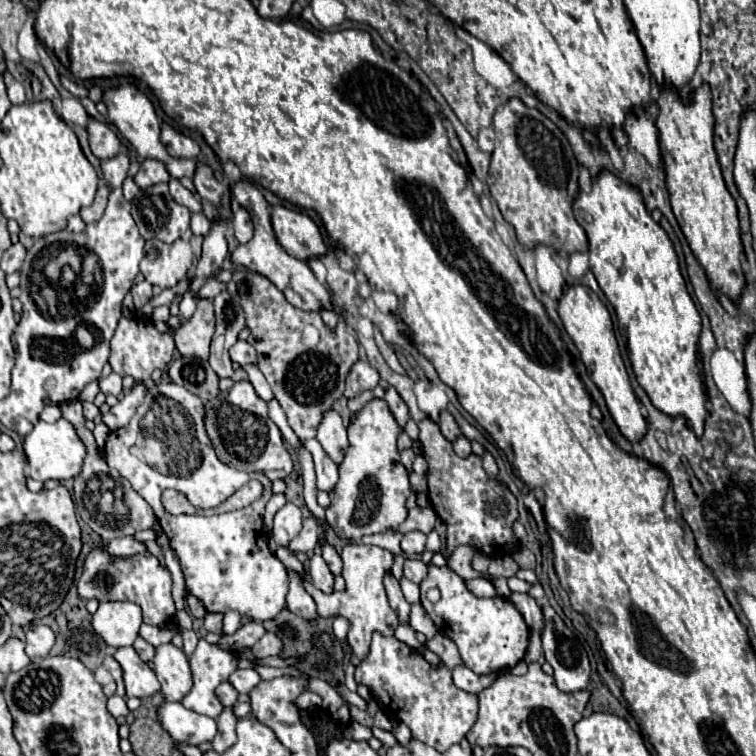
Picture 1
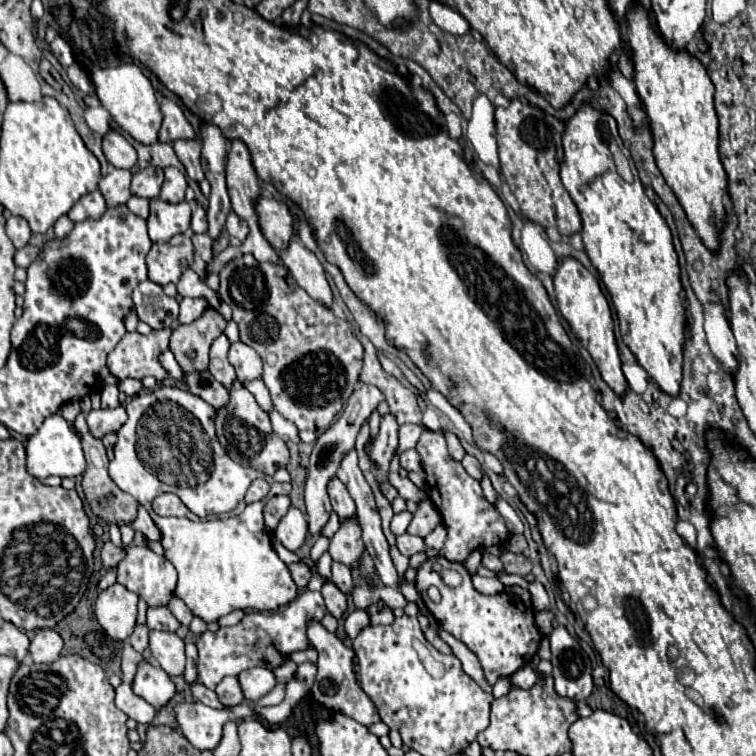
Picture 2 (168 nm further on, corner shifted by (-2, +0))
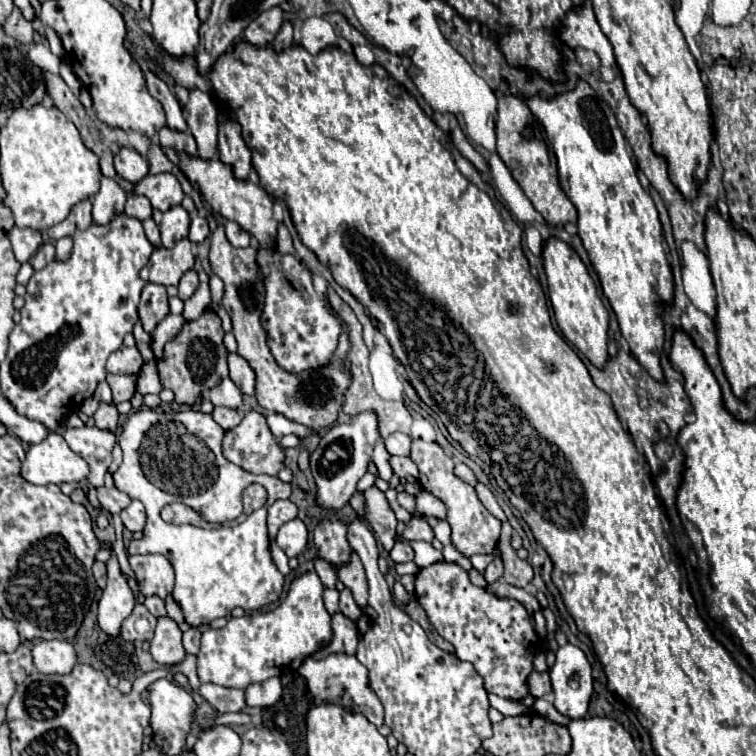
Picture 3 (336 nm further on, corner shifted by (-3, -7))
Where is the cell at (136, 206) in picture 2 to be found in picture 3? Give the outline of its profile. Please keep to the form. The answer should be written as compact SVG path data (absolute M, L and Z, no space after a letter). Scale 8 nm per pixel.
M149 218L149 220L143 220L143 228L145 228L145 234L147 234L147 238L149 238L149 242L153 244L153 246L161 246L161 240L159 240L159 228L157 228L157 224Z

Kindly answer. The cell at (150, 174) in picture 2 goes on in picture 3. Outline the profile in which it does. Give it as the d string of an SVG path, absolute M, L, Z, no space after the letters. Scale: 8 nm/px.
M127 196L127 206L125 206L125 214L127 216L133 216L137 220L145 220L145 218L151 218L151 204L149 200L145 200L145 196Z

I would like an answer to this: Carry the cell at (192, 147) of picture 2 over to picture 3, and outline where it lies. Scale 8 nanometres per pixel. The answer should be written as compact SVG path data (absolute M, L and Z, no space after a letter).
M165 126L159 130L159 144L163 150L177 150L177 152L185 152L187 156L197 156L197 144L189 130L175 132Z

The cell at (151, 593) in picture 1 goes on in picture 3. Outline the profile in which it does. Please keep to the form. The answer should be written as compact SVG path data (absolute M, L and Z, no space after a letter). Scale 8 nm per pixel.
M137 554L129 556L129 566L135 572L135 580L143 596L165 598L173 592L173 568L161 554Z

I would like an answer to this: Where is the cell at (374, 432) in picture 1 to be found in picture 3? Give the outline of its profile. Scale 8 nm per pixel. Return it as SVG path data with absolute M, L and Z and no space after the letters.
M353 552L353 556L349 558L349 564L341 564L341 568L337 568L337 576L353 592L355 602L361 608L365 608L367 606L367 578L365 578L365 570L357 552Z

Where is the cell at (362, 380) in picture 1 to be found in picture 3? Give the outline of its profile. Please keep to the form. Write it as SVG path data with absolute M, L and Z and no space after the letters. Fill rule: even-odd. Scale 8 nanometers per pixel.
M361 412L361 416L353 416L349 422L339 422L321 436L319 446L315 450L313 466L311 466L311 474L317 484L317 494L315 494L317 506L321 506L323 510L335 512L335 510L341 510L349 502L349 498L357 492L357 482L367 472L367 464L371 460L373 446L379 438L381 436L377 432L377 412ZM329 446L337 446L339 450L343 448L349 452L349 456L343 456L343 458L325 456Z

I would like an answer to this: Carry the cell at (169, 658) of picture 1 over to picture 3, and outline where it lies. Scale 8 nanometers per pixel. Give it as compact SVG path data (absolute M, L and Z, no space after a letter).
M159 618L155 636L151 640L151 656L161 666L181 664L185 660L185 648L181 644L181 630L171 618Z

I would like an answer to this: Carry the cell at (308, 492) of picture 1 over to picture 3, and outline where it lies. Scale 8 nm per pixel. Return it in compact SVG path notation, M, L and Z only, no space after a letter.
M325 588L323 592L323 602L325 602L325 608L335 614L337 612L337 604L339 604L339 590L335 588Z

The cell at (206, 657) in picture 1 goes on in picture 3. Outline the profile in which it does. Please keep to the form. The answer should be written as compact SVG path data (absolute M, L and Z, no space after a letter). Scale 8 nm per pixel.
M307 572L293 580L287 598L273 610L245 614L243 618L231 618L227 626L219 630L207 630L201 636L201 650L197 654L197 674L201 682L231 686L231 688L247 688L253 682L263 682L271 676L283 676L295 672L305 658L319 650L319 646L333 636L331 632L331 616L323 604L323 584L315 572Z

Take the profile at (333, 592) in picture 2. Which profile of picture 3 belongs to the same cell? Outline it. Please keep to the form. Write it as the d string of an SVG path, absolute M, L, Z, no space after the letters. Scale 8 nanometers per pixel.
M335 612L331 616L331 628L333 628L333 640L331 640L331 644L325 650L317 652L313 658L323 658L323 656L333 654L333 652L355 654L357 642L359 642L359 632L355 628L355 622L351 622L345 614Z

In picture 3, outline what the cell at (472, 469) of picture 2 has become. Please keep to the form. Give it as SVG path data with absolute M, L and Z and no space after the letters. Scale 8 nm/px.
M477 482L475 484L475 492L477 492L477 496L479 496L479 500L483 502L483 506L495 516L495 518L499 518L501 522L505 522L505 514L503 514L503 510L499 508L499 504L497 504L497 500L495 500L495 496L491 494L491 490L485 486L485 484L481 484L481 482Z

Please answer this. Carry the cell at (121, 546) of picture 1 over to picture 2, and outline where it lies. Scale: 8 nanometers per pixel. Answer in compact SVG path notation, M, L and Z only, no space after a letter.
M106 541L106 543L104 543L104 547L102 547L102 551L100 551L100 559L102 559L104 569L116 567L116 565L122 561L122 557L124 557L122 547L116 547L112 541Z

